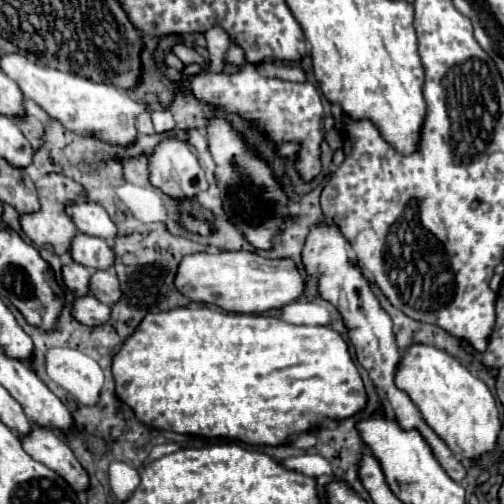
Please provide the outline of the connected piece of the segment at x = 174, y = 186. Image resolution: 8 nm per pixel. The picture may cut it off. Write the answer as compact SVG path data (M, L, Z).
M163 138L155 146L153 154L149 156L149 182L157 190L161 190L165 196L169 196L169 198L173 198L177 202L193 200L199 192L209 188L207 172L201 170L201 164L199 164L197 156L189 150L187 142L177 140L177 138Z

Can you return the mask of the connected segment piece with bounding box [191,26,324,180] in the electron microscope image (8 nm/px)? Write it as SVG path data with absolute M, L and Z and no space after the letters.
M213 26L205 32L207 50L211 54L211 68L197 78L191 78L191 90L193 94L213 106L221 106L227 112L239 112L241 116L253 120L257 126L265 128L273 142L301 142L303 148L297 152L297 168L301 178L311 180L321 170L319 160L319 144L323 140L323 118L324 108L321 94L317 88L309 82L305 84L293 84L281 78L267 78L261 76L255 68L255 64L247 64L237 74L225 76L221 74L223 68L223 56L229 46L229 34L221 26Z

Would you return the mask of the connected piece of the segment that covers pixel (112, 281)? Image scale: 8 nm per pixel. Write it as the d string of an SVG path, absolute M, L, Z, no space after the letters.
M113 268L95 270L91 274L89 294L109 306L111 306L111 302L117 302L119 300L119 280L115 278L115 270Z

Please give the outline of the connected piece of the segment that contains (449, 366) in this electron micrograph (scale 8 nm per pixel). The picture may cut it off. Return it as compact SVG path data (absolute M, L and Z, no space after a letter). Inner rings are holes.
M411 344L397 366L395 386L409 394L423 420L457 454L475 458L495 448L501 420L493 394L483 380L473 376L445 350L427 344Z

